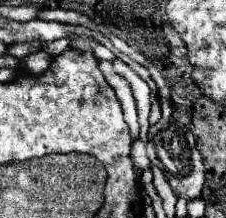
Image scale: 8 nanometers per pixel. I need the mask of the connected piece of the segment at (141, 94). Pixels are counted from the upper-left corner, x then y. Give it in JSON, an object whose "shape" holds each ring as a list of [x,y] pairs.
{"shape":[[[114,59],[112,61],[114,65],[114,71],[118,75],[122,75],[128,83],[130,83],[130,89],[132,89],[132,95],[134,95],[134,101],[136,101],[136,109],[138,109],[138,121],[140,121],[140,139],[146,141],[146,133],[148,133],[148,113],[150,113],[150,89],[148,85],[128,67],[124,65],[122,61]]]}

